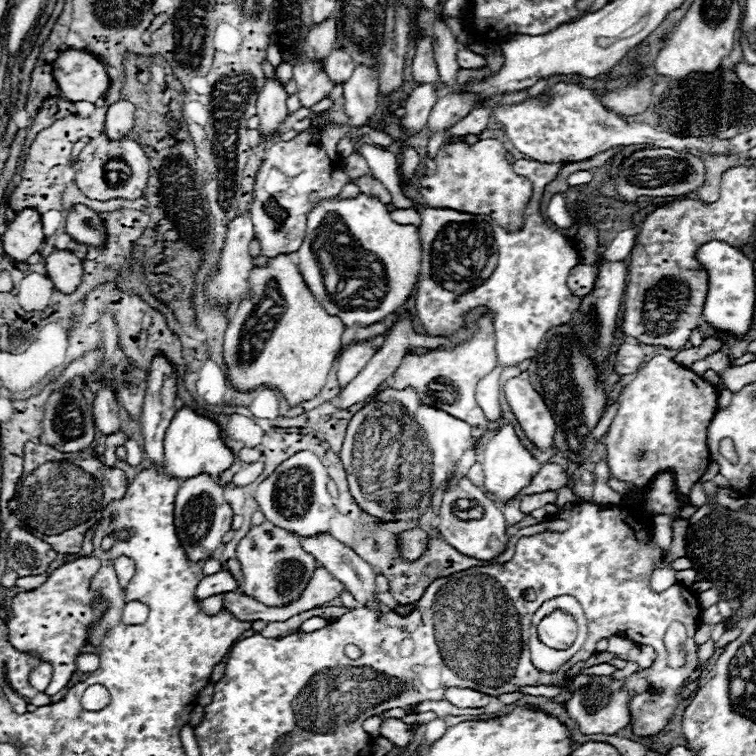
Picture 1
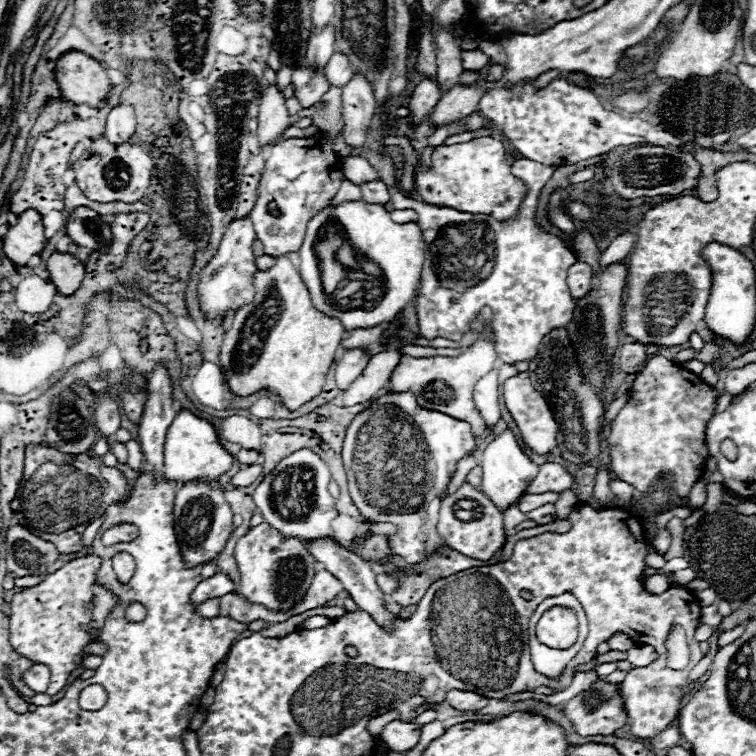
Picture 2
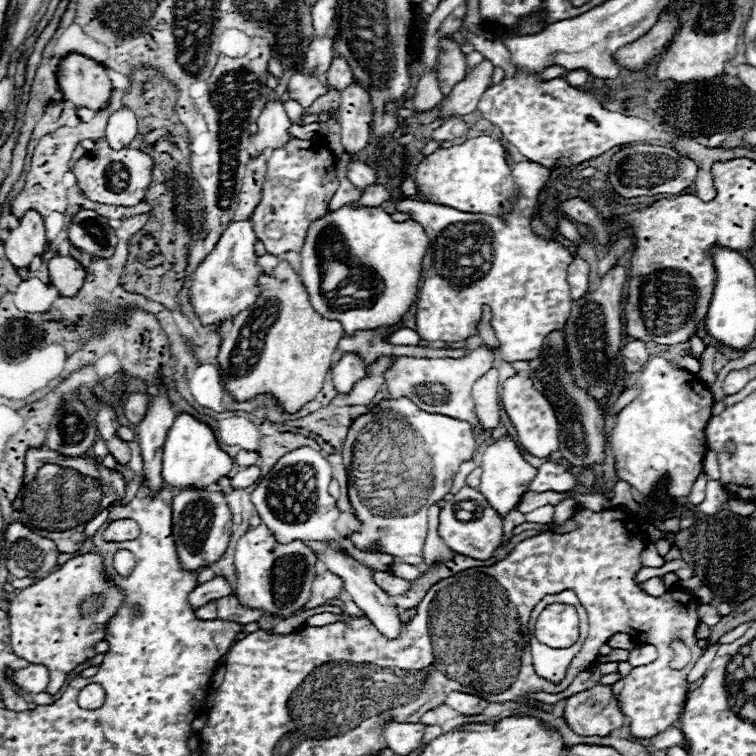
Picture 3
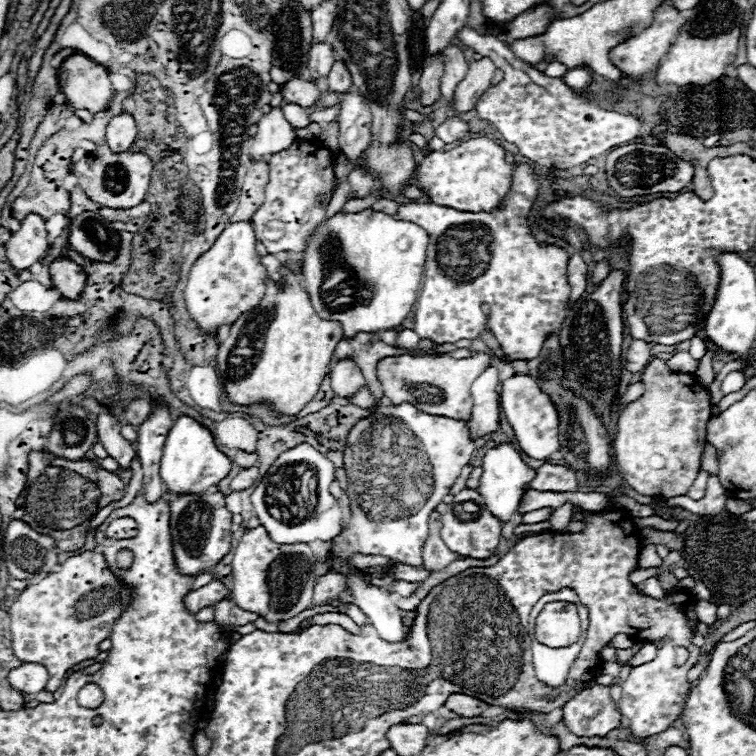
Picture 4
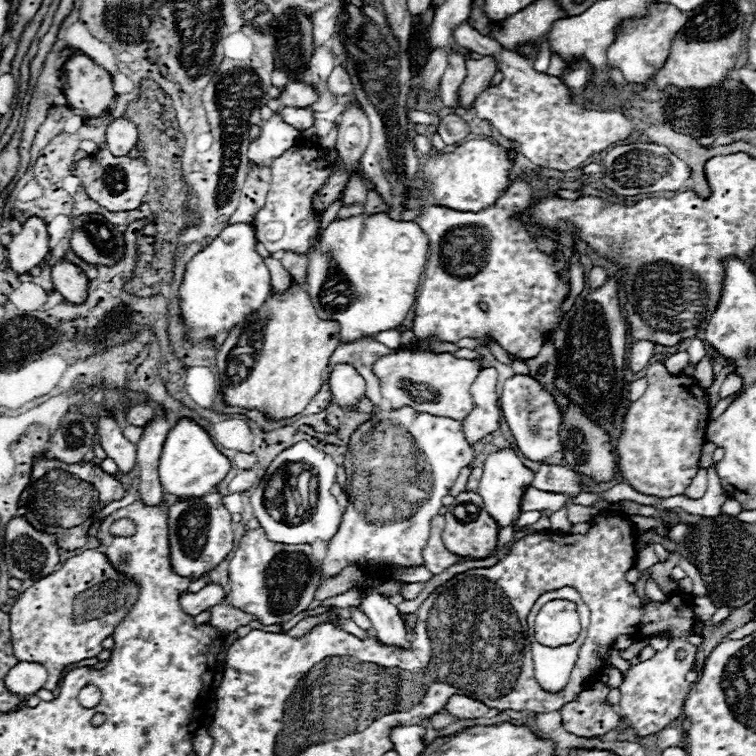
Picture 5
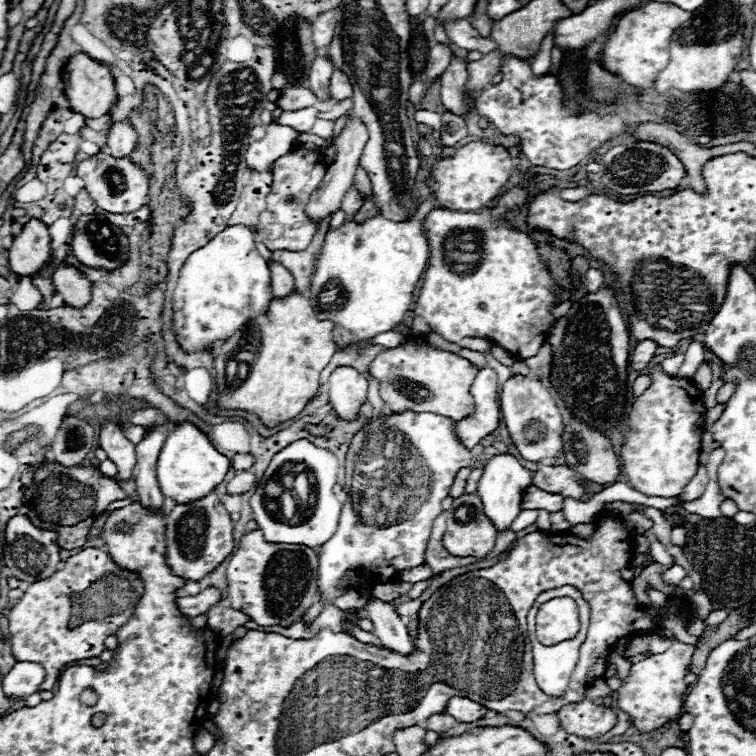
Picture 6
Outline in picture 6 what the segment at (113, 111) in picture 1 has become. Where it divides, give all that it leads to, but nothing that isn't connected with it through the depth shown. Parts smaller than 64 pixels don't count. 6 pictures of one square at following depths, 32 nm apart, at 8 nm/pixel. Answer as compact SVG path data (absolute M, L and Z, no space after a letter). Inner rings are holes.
M128 120L124 122L112 122L108 130L108 142L106 142L106 152L112 154L114 158L124 158L128 156L136 146L136 130Z

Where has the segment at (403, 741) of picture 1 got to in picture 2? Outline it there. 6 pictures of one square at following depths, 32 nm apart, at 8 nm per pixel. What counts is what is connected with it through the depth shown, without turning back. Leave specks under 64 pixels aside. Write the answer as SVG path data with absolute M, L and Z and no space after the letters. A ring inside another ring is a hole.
M392 720L390 724L384 726L382 738L392 746L396 752L408 752L418 744L420 738L420 728L418 724L408 724L402 720Z

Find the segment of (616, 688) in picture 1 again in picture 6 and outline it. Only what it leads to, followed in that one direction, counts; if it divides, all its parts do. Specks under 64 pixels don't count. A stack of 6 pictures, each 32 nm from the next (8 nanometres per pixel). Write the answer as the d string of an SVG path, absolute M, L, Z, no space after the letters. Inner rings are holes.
M596 680L596 684L584 694L582 702L570 702L558 710L560 726L568 734L576 734L580 738L594 738L610 732L618 716L614 708L596 704L598 698L606 698L610 694L610 688L604 680Z

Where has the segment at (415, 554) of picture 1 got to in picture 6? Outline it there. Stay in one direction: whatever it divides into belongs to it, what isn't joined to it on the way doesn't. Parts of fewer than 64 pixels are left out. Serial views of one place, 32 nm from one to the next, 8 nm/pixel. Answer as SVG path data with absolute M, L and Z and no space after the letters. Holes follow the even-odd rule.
M384 412L376 414L370 424L364 424L352 438L346 452L346 488L350 506L342 508L336 534L324 544L320 556L318 588L324 592L322 600L336 598L344 592L336 592L334 584L348 568L358 570L372 582L396 582L398 572L424 564L424 550L430 538L432 522L442 512L442 500L460 468L470 466L472 452L460 442L454 430L456 422L446 416L430 412Z

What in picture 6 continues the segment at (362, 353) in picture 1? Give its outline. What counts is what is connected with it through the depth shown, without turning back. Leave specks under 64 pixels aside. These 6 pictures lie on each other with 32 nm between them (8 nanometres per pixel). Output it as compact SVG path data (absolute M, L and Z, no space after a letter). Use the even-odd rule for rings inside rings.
M338 366L328 380L330 404L340 418L346 420L352 420L358 414L360 404L366 402L366 390L366 378L350 366Z

